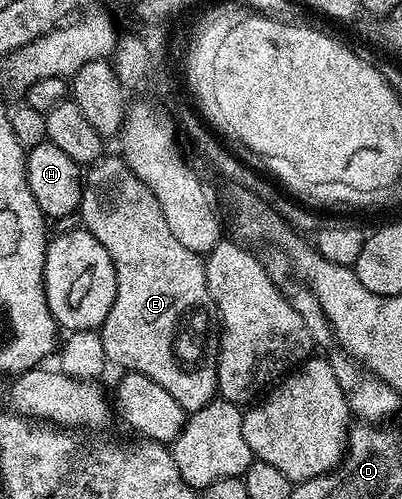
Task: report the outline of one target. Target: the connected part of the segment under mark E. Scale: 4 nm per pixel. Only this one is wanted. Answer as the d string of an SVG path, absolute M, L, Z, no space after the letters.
M104 154L86 169L78 214L82 227L93 234L101 246L105 246L115 267L117 294L101 329L106 359L112 365L120 364L120 369L153 378L157 386L165 386L165 390L181 402L184 412L190 414L201 410L210 400L216 399L219 386L217 358L220 327L215 303L209 294L204 257L177 242L176 235L165 222L157 198L129 168L122 155Z

